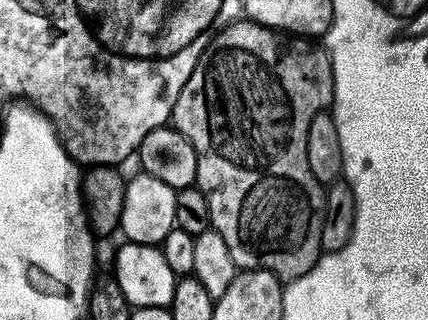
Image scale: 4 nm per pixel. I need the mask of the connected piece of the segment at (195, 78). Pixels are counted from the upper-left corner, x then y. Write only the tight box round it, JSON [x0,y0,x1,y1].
[171,20,333,282]

